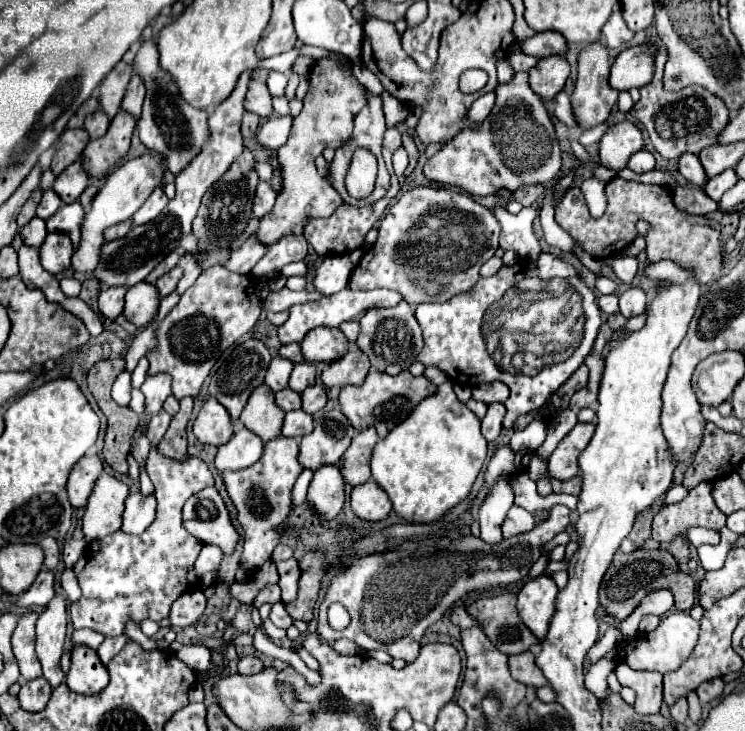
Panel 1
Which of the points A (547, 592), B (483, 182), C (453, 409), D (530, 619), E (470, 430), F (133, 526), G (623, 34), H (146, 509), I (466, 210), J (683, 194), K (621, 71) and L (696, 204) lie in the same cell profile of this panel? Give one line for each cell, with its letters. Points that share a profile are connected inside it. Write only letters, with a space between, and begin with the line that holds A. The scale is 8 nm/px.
A D
B
C E
F H
G
I
J L
K

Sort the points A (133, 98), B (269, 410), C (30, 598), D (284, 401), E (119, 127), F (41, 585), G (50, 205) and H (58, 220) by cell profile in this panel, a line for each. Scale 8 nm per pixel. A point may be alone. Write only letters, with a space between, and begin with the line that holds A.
A
B
C F
D
E
G
H

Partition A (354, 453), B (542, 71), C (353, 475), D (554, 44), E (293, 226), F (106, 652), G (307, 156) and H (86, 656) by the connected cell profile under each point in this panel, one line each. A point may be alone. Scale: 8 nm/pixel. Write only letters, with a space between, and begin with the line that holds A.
A C
B
D
E G
F
H

